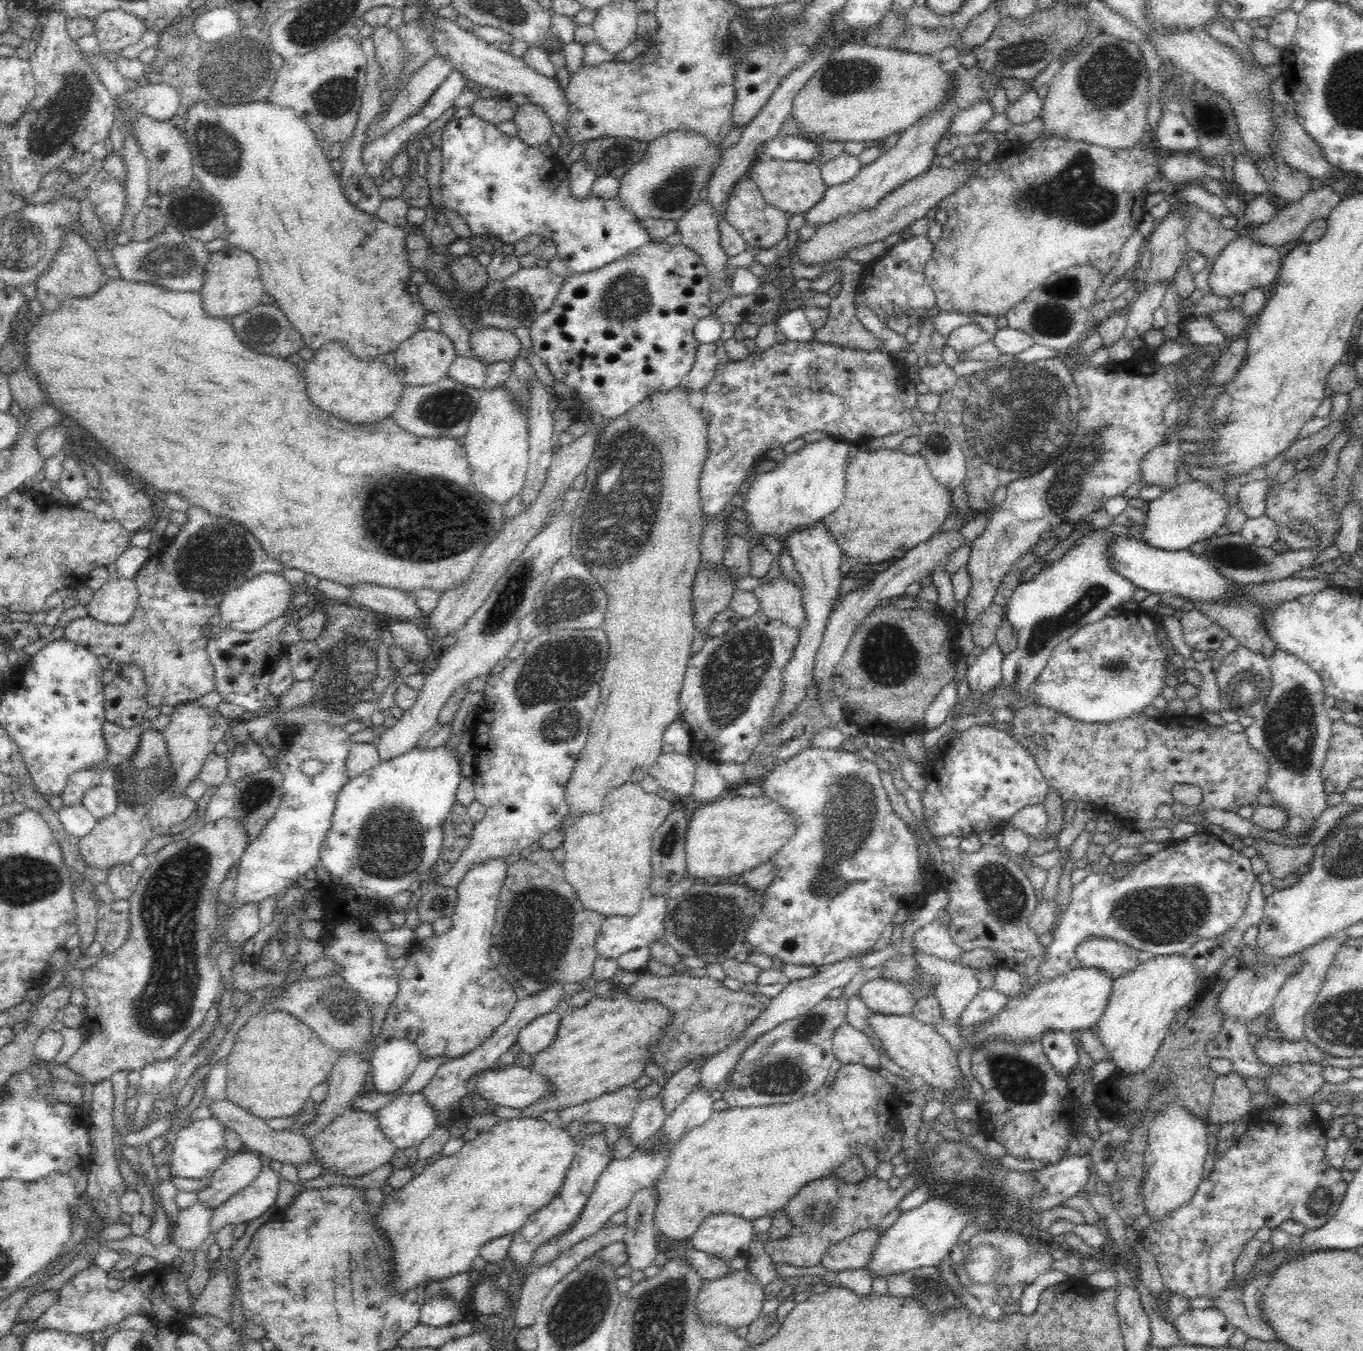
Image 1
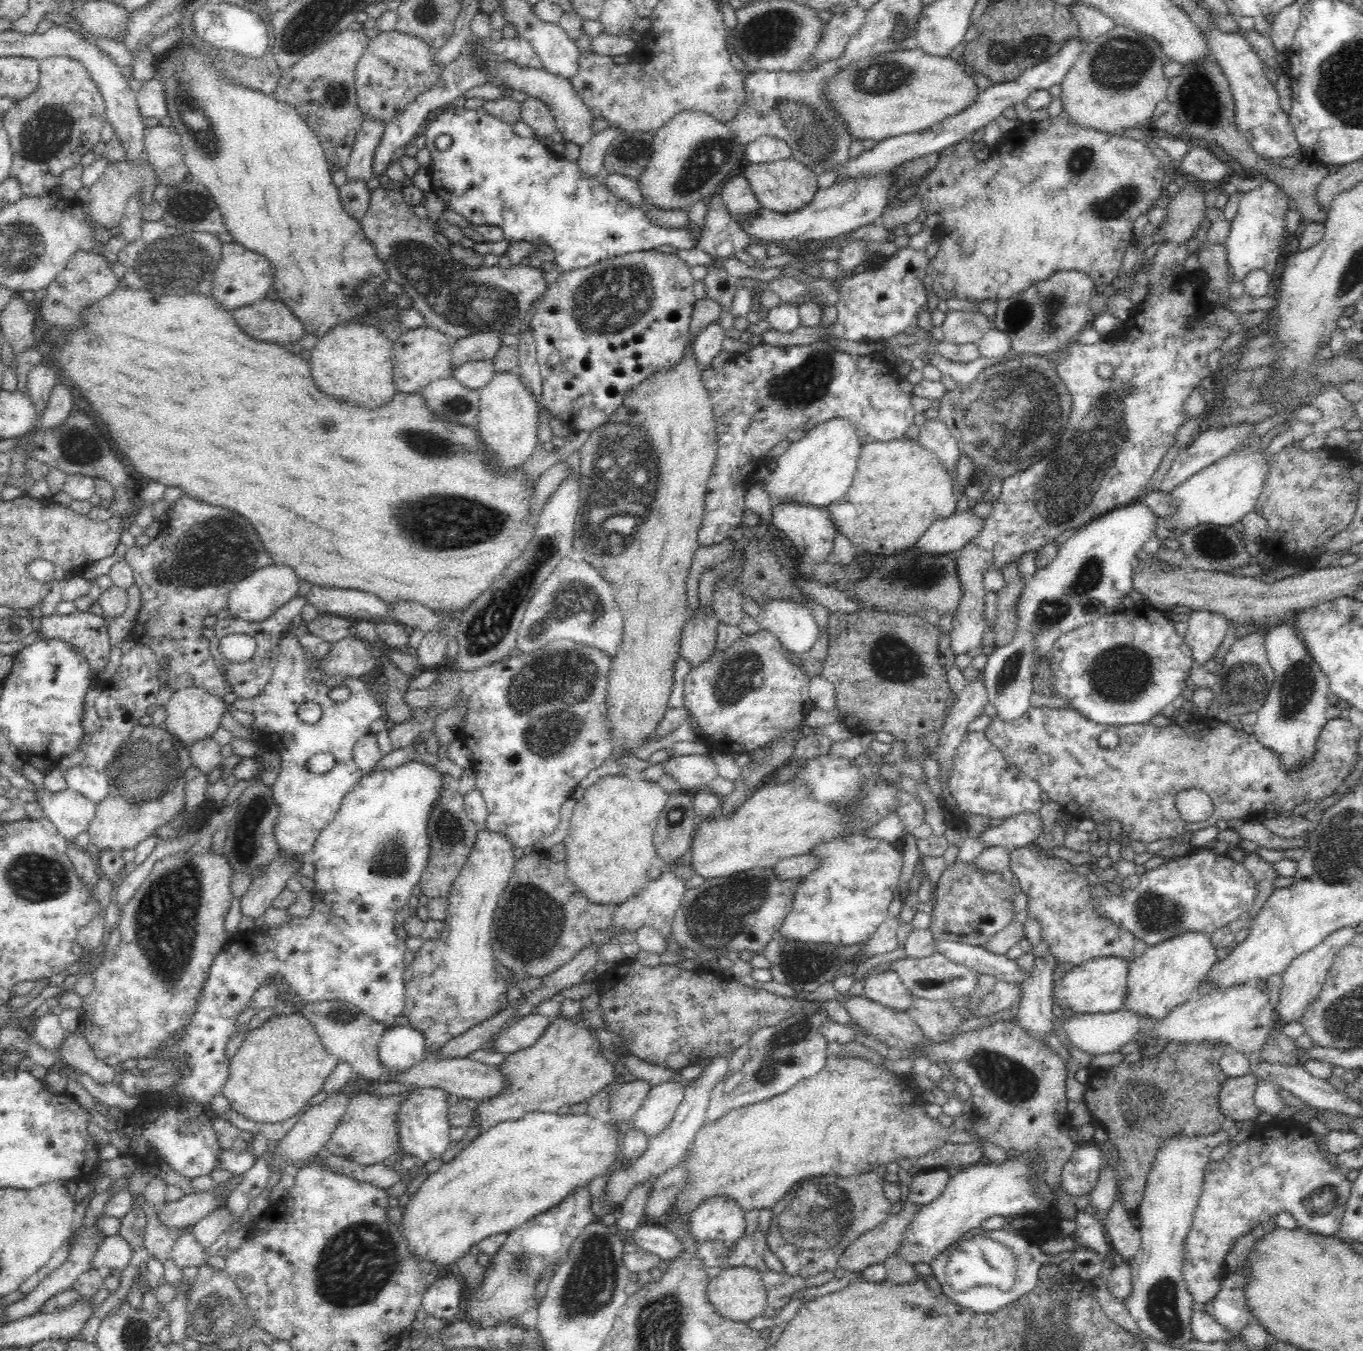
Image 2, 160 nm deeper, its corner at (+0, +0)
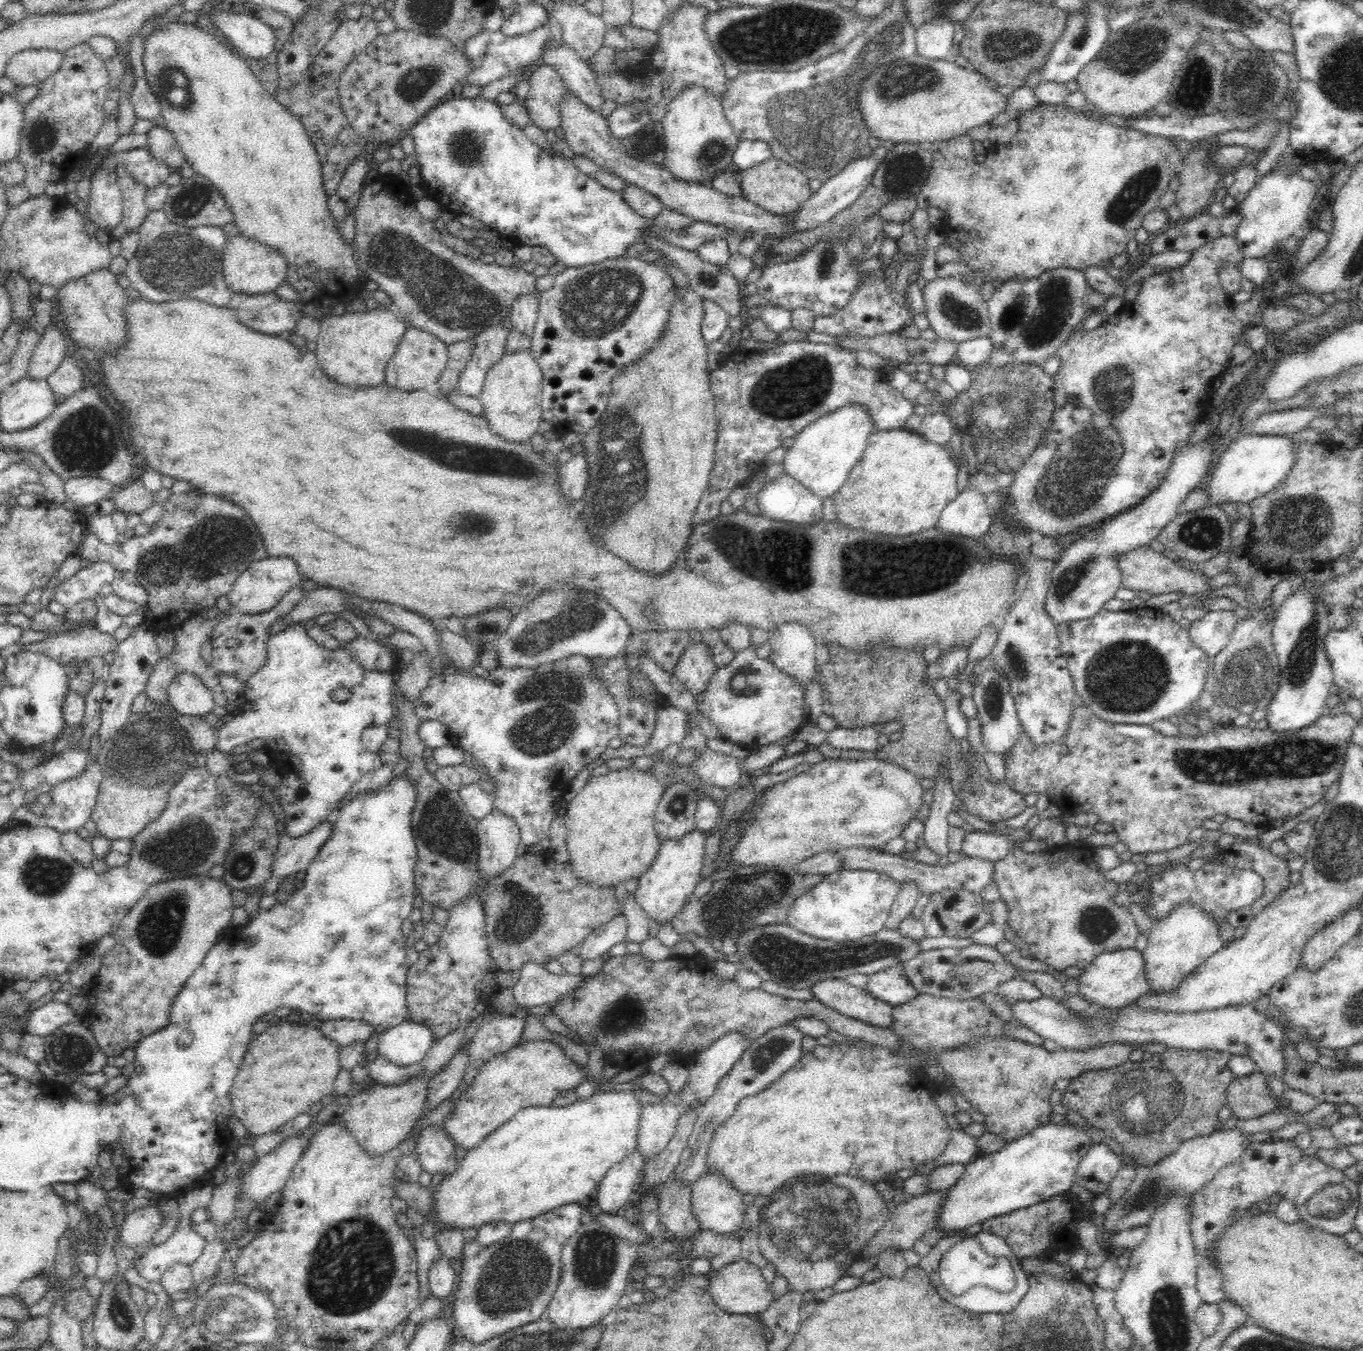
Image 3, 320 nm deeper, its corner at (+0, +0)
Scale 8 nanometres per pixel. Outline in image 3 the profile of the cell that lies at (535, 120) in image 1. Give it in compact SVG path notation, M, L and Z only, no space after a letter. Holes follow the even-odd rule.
M541 61L538 68L531 73L529 78L529 94L521 103L528 110L528 115L530 115L534 125L544 131L554 130L556 126L561 125L560 114L562 114L562 104L564 104L566 95L570 93L568 85L560 74L558 74L557 68Z

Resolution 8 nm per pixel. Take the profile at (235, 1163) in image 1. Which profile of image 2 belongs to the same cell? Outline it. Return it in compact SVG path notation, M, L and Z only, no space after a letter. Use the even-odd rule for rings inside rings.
M212 1188L208 1191L184 1195L177 1201L164 1202L156 1215L164 1226L182 1228L182 1226L194 1226L199 1220L207 1217L214 1210L214 1206L216 1201Z

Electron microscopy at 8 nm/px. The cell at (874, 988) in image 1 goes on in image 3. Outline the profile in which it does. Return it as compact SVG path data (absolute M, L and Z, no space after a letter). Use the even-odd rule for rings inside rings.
M902 964L868 975L865 989L874 998L893 1006L912 1000L919 993L908 980Z

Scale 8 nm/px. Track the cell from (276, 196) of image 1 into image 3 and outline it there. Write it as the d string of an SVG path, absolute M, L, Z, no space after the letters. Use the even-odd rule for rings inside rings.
M180 15L165 25L157 24L157 29L153 30L143 42L144 52L142 54L142 65L144 65L144 76L146 83L148 83L148 86L152 89L152 93L158 98L161 109L160 116L165 120L167 129L174 135L188 164L192 166L196 173L205 176L212 184L215 184L220 189L226 204L233 212L233 222L238 226L241 233L282 253L288 265L285 282L293 286L300 293L298 304L300 308L302 308L301 313L322 320L322 318L331 315L330 307L333 304L344 304L346 300L354 299L356 292L358 292L361 287L364 287L365 277L362 271L356 266L353 243L344 243L344 241L340 239L338 226L334 223L330 215L330 210L326 203L326 193L324 193L324 187L322 187L322 167L318 162L314 145L310 143L310 137L306 135L300 119L293 116L286 108L283 108L277 102L275 95L269 93L262 84L260 84L260 81L251 71L247 58L238 53L227 40L222 42L217 34L207 32L207 30L200 28L195 23L187 23L179 18Z

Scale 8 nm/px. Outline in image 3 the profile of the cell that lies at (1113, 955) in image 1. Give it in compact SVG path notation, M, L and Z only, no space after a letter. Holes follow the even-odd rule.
M1069 842L1065 846L1051 847L1042 854L1027 854L1011 849L1005 858L996 861L992 883L999 892L998 900L1008 907L1009 929L1014 931L1026 944L1029 957L1049 964L1056 971L1068 966L1086 968L1100 953L1132 948L1140 932L1130 910L1117 905L1114 897L1119 892L1119 884L1108 880L1100 871L1100 866L1082 848L1072 850Z

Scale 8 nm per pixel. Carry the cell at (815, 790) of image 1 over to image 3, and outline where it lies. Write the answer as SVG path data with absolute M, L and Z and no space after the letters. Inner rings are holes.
M845 870L827 874L810 891L799 896L790 907L788 924L796 931L822 940L846 942L860 940L883 930L890 916L899 883L884 873Z

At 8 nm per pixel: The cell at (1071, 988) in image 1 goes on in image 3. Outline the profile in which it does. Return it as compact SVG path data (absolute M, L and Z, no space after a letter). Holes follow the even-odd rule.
M1135 946L1114 952L1100 953L1083 970L1082 975L1078 977L1080 984L1074 989L1092 1004L1099 1004L1104 1008L1128 1006L1138 996L1150 991L1149 980L1145 973L1145 960L1142 951L1138 951Z

